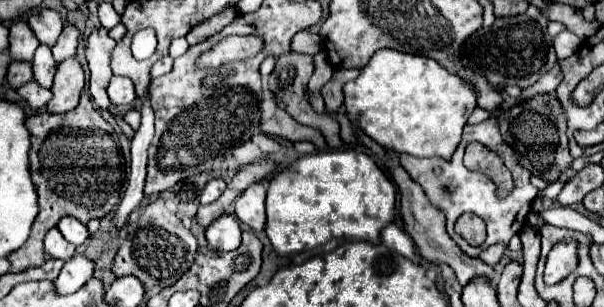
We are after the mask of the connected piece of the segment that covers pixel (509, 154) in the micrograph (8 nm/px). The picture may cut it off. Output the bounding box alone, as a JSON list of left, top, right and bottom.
[399,117,537,257]

